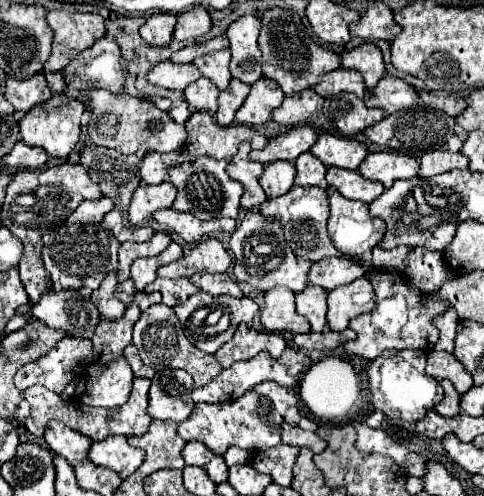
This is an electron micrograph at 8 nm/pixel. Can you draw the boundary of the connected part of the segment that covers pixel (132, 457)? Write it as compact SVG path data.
M109 436L101 442L93 442L89 458L97 466L109 468L125 480L143 464L145 454L139 448L133 448L125 436Z

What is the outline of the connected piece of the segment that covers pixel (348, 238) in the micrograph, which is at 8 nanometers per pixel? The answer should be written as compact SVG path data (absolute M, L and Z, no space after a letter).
M337 190L329 194L329 238L333 246L347 256L361 256L383 240L385 222L371 216L365 202L343 198Z

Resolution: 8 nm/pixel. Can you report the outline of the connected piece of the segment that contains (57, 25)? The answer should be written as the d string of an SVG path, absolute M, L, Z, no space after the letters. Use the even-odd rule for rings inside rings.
M49 10L47 24L53 30L53 44L43 72L59 72L79 52L91 48L97 38L105 36L105 20L99 14Z

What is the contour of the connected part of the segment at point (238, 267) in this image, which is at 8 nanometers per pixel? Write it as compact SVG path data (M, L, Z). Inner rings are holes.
M247 212L243 222L233 230L229 248L235 256L235 266L233 274L239 282L247 282L257 290L271 290L273 286L285 286L289 290L303 292L307 286L307 274L311 268L309 260L295 258L293 250L289 250L285 238L283 238L283 228L277 222L277 218L265 218L259 212Z

